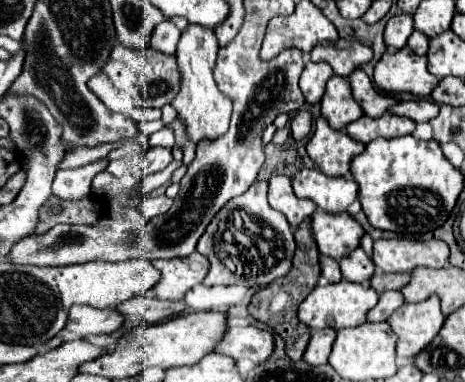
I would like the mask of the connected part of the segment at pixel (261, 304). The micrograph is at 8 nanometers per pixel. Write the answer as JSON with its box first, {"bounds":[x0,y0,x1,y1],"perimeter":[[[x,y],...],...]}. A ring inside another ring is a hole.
{"bounds":[248,221,320,361],"perimeter":[[[302,221],[296,227],[294,237],[296,237],[296,255],[292,259],[290,273],[284,275],[284,277],[280,277],[280,279],[274,279],[270,285],[266,285],[264,289],[256,291],[252,295],[248,311],[250,311],[250,315],[256,321],[266,323],[278,335],[282,335],[282,339],[286,341],[286,353],[288,353],[288,357],[292,361],[300,361],[302,355],[304,355],[304,349],[308,345],[308,339],[310,339],[310,329],[302,321],[298,321],[296,309],[304,301],[304,297],[314,289],[314,285],[316,285],[318,277],[320,277],[320,267],[318,267],[318,247],[316,247],[312,231],[310,231],[310,221]]]}

